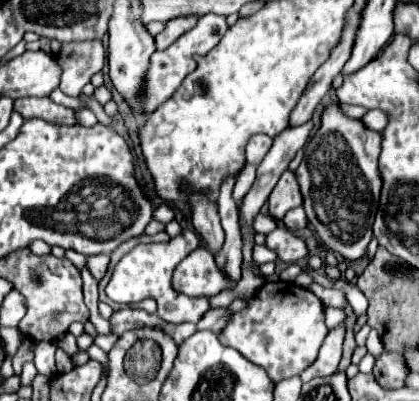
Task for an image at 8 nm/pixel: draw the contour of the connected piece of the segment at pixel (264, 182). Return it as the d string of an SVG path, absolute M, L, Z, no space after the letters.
M307 121L305 125L285 129L283 133L279 133L273 139L273 145L271 145L269 153L265 155L265 159L261 161L261 165L257 169L257 179L255 179L253 187L249 189L249 193L243 199L241 219L245 223L249 223L249 225L253 223L253 217L261 211L263 203L269 199L269 195L271 195L273 187L277 185L279 177L289 167L289 161L295 157L295 153L311 137L313 127L315 127L313 121Z

